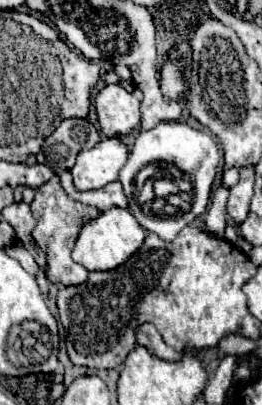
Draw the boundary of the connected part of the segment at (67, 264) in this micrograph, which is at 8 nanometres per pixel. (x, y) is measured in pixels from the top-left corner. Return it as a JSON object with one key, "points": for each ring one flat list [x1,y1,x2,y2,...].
{"points":[[53,175,47,183,43,183,43,187,39,187,35,191,31,211,33,211,33,217,37,219,37,227,33,229,33,239,41,249,45,249,45,255,47,255,47,271,45,271,47,279,53,285,63,285,63,287,85,283,89,271,71,259,71,251,73,251,73,245,77,241,77,235,79,235,83,223,99,217,101,211,67,197,57,175]]}

